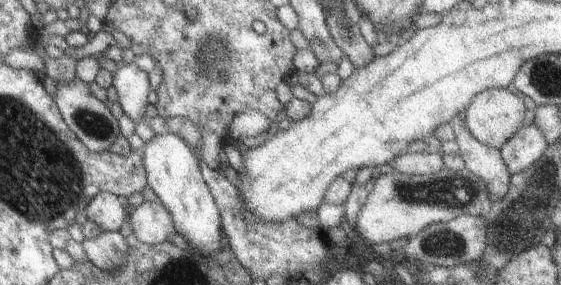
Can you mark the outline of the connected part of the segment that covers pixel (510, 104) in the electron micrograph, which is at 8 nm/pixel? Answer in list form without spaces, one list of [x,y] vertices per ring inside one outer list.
[[[488,88],[481,91],[472,98],[472,101],[466,106],[462,113],[465,124],[469,132],[480,142],[488,147],[500,149],[506,141],[508,141],[522,126],[530,119],[530,112],[526,109],[526,105],[520,95],[511,93],[508,88]]]

